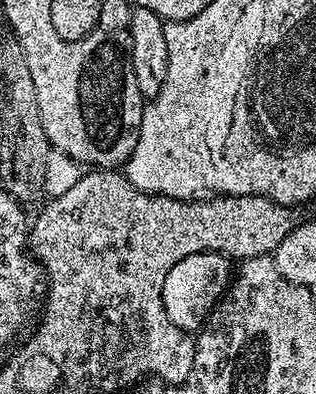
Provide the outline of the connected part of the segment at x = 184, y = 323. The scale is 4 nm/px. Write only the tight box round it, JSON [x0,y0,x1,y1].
[162,252,232,332]

